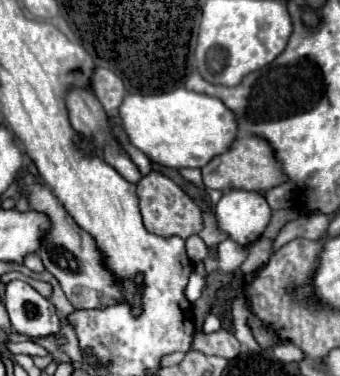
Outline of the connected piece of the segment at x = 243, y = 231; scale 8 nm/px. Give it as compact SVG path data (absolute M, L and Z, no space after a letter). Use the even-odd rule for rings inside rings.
M230 190L216 208L220 228L238 244L248 246L258 240L270 222L272 210L266 198L258 192Z

